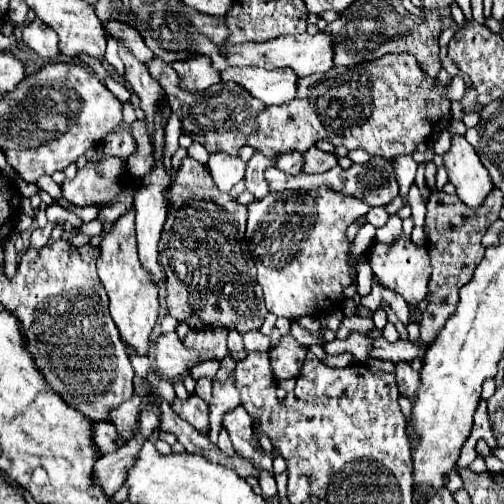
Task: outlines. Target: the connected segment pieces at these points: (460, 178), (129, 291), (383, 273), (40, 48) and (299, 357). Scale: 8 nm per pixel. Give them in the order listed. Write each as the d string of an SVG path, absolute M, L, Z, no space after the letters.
M455 135L451 139L449 151L443 155L443 167L449 181L457 187L459 199L469 207L479 207L493 189L487 169L463 135Z
M135 207L123 213L113 223L109 233L105 233L99 245L99 253L101 255L97 259L97 271L109 295L109 313L121 333L121 339L127 345L133 345L141 355L145 355L149 347L149 335L159 317L159 301L157 301L157 287L153 285L149 271L139 263L137 239L135 239Z
M401 235L393 245L385 245L385 243L375 243L369 251L367 251L367 259L371 263L373 273L377 275L379 283L393 289L395 293L399 293L407 303L417 305L419 301L425 299L427 295L427 281L431 277L431 265L429 265L429 255L427 255L427 247L417 247L411 243L409 237Z
M39 19L23 25L21 39L29 49L33 49L43 59L53 59L59 55L55 31L51 31L51 27L47 27L45 23L39 23Z
M291 333L283 335L279 339L279 343L269 351L271 371L273 371L275 379L277 381L297 379L299 371L303 369L303 361L305 361L307 353L309 353L309 349L305 345L297 343Z

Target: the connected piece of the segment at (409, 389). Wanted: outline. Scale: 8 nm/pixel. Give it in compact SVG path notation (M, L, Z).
M403 361L403 363L395 365L395 379L397 379L399 391L405 393L413 401L415 399L415 391L419 387L419 373L413 371L407 361Z

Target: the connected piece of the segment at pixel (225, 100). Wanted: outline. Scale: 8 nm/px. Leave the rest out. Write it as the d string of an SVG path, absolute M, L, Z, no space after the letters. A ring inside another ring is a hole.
M153 59L147 67L151 75L159 81L159 85L165 89L169 107L179 115L183 131L189 133L193 141L201 143L209 153L225 151L235 157L239 155L239 149L247 145L247 135L255 131L255 119L259 117L259 111L265 111L267 105L247 95L247 91L243 91L243 87L239 87L237 83L221 81L217 85L211 85L207 91L183 91L179 87L179 77L175 75L175 69L169 63Z

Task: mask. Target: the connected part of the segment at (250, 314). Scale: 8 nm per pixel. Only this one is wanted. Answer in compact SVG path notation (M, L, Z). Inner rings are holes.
M185 157L169 187L169 207L171 209L159 241L159 261L167 275L167 313L179 323L187 321L187 325L195 331L207 327L223 327L227 331L235 329L239 333L259 329L263 325L267 309L263 303L263 291L255 279L255 263L245 241L247 205L241 205L229 193L219 191L203 163ZM179 191L191 191L191 199L179 201Z

